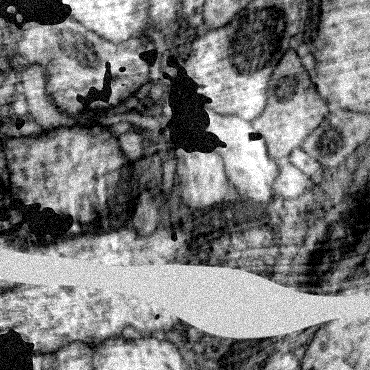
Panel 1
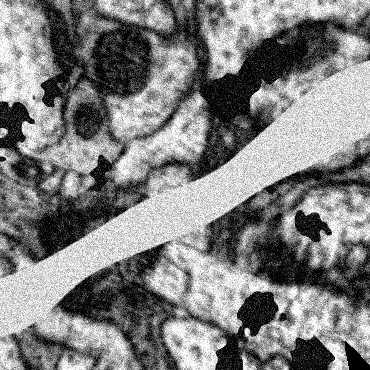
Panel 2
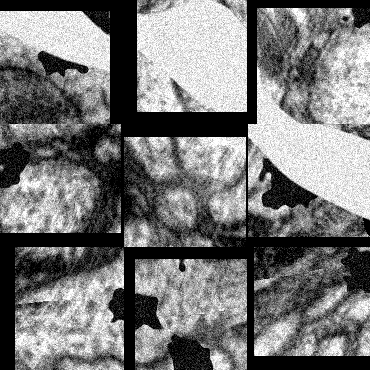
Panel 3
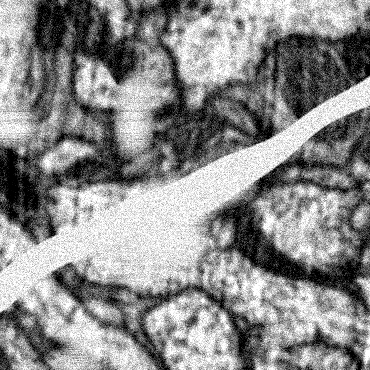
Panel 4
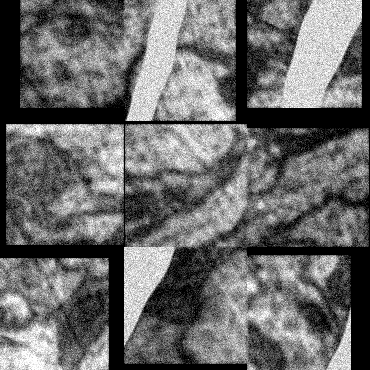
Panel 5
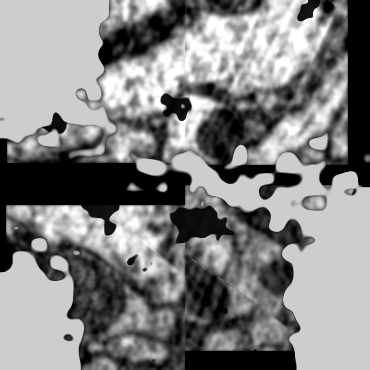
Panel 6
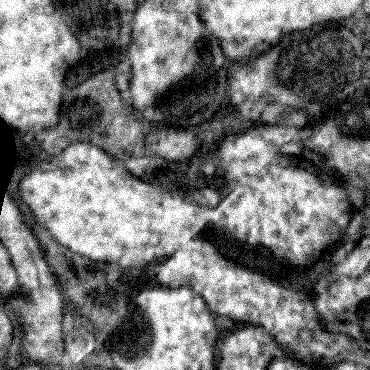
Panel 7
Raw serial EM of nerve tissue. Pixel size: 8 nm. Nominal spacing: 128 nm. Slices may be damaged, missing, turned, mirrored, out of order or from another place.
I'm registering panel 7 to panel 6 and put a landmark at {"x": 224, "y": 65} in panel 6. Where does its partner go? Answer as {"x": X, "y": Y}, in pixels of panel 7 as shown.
{"x": 161, "y": 240}

